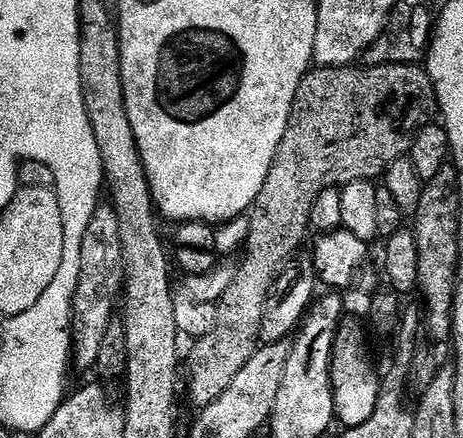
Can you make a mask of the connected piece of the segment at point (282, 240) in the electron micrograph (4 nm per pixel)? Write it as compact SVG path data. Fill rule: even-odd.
M387 64L386 66L370 66L368 68L360 68L361 70L357 70L358 67L356 65L351 65L351 66L322 66L320 68L313 68L310 69L309 73L306 74L305 79L301 81L301 87L299 88L299 92L297 93L297 103L293 105L293 114L289 117L289 127L287 128L287 132L283 136L283 140L279 144L279 148L277 149L277 155L275 156L275 160L273 161L273 167L271 168L271 172L267 176L267 180L263 184L263 188L259 192L259 196L256 198L255 201L253 201L253 205L251 209L248 211L247 218L250 218L253 223L249 221L248 226L247 226L247 251L249 250L249 255L246 256L245 260L242 262L241 266L238 265L236 267L236 272L237 276L233 283L231 284L231 288L227 288L227 292L225 295L222 296L221 301L219 303L219 308L218 308L218 324L213 332L211 332L209 335L205 335L202 338L196 339L195 345L197 346L193 350L193 355L190 356L190 358L187 358L187 366L189 362L189 370L193 375L190 376L189 378L189 398L191 401L194 402L195 405L197 405L197 408L204 408L206 406L209 406L212 404L213 401L219 400L219 396L223 395L223 392L227 391L227 388L230 388L231 382L235 380L235 378L238 376L239 372L242 372L244 365L247 364L249 360L253 356L255 356L257 349L259 347L259 343L261 342L261 329L263 328L263 312L267 308L267 304L269 303L269 296L270 294L273 293L273 287L276 286L277 284L277 279L281 277L281 272L282 270L285 269L287 263L302 249L301 246L301 241L304 240L305 238L305 233L308 231L310 232L311 230L311 225L310 222L312 220L312 209L315 206L315 200L319 199L319 194L321 190L327 189L329 187L340 187L342 184L346 182L354 182L355 180L359 180L360 178L364 178L366 180L372 179L374 176L373 174L373 162L382 162L382 164L388 164L390 162L393 162L397 158L404 158L406 155L412 151L413 148L413 139L417 137L417 132L418 129L424 125L426 125L427 120L432 119L429 118L432 116L432 114L435 114L435 95L433 93L433 82L429 78L429 72L428 69L422 68L420 65L414 64L411 66L408 66L407 64ZM341 138L349 138L349 158L344 158L343 155L341 155Z

